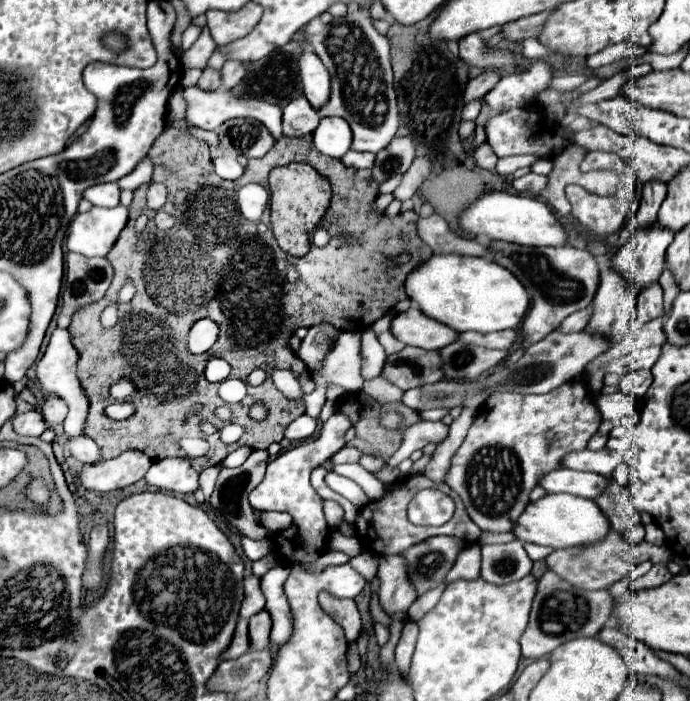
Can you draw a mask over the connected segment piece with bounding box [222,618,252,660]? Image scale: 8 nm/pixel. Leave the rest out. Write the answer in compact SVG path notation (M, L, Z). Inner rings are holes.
M238 620L238 626L236 626L236 634L234 634L234 640L230 644L230 648L222 654L222 658L238 658L246 652L250 652L252 646L250 646L250 636L248 636L248 620Z

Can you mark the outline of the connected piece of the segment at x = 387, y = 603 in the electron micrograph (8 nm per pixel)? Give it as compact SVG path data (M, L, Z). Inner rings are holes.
M382 556L378 566L378 598L384 612L406 612L418 592L408 578L406 560L402 556Z

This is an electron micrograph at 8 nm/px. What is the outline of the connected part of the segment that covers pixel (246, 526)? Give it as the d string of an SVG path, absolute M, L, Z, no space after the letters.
M254 450L254 452L250 454L250 458L248 458L242 466L238 466L238 468L222 468L222 472L218 474L218 480L216 480L216 488L214 488L212 496L210 496L210 504L212 504L214 508L218 508L218 510L226 516L226 520L228 520L230 524L234 524L244 536L254 538L254 540L266 540L266 538L272 536L272 534L264 534L264 532L268 532L268 530L266 530L262 524L254 522L254 512L252 512L250 502L248 502L248 494L250 494L252 488L256 488L256 486L262 482L262 478L264 478L266 464L268 464L268 452L266 452L266 450Z

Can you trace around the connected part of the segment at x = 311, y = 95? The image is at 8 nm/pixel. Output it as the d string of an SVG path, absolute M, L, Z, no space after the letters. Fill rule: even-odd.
M302 52L298 58L298 74L308 102L314 108L322 106L330 94L330 74L326 72L322 60L318 60L314 52Z

